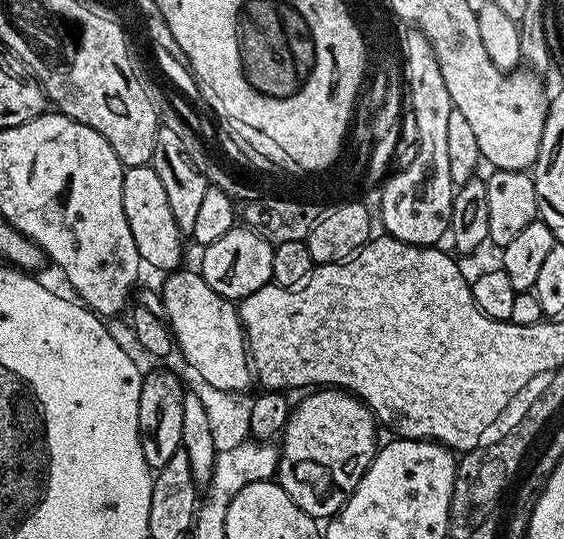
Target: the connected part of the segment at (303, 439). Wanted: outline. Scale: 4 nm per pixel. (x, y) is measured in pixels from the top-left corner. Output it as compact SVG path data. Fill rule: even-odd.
M326 386L321 390L311 391L290 413L290 419L286 422L284 437L294 448L282 448L276 473L277 483L281 484L292 502L300 506L315 518L333 518L346 505L346 500L354 493L360 478L368 470L368 466L374 461L376 455L376 443L374 444L374 428L376 421L373 412L353 394L347 394L342 390L335 390ZM346 424L346 448L342 448L342 436L338 431Z

